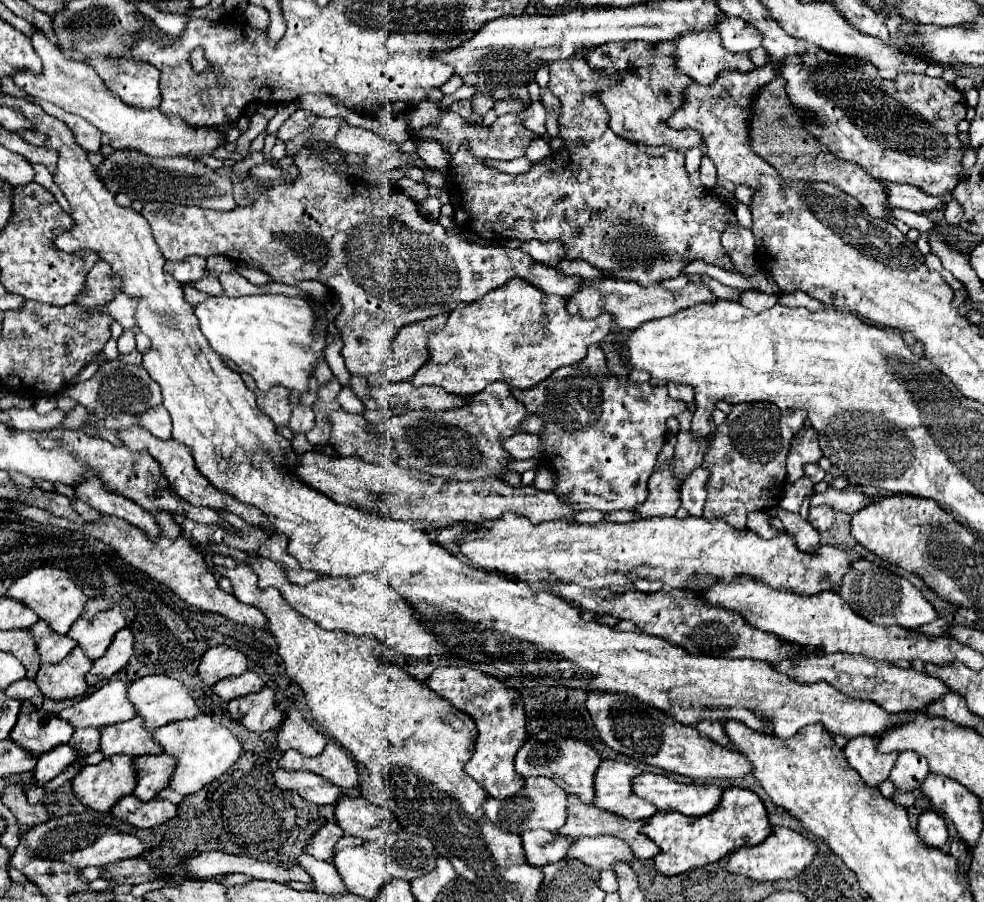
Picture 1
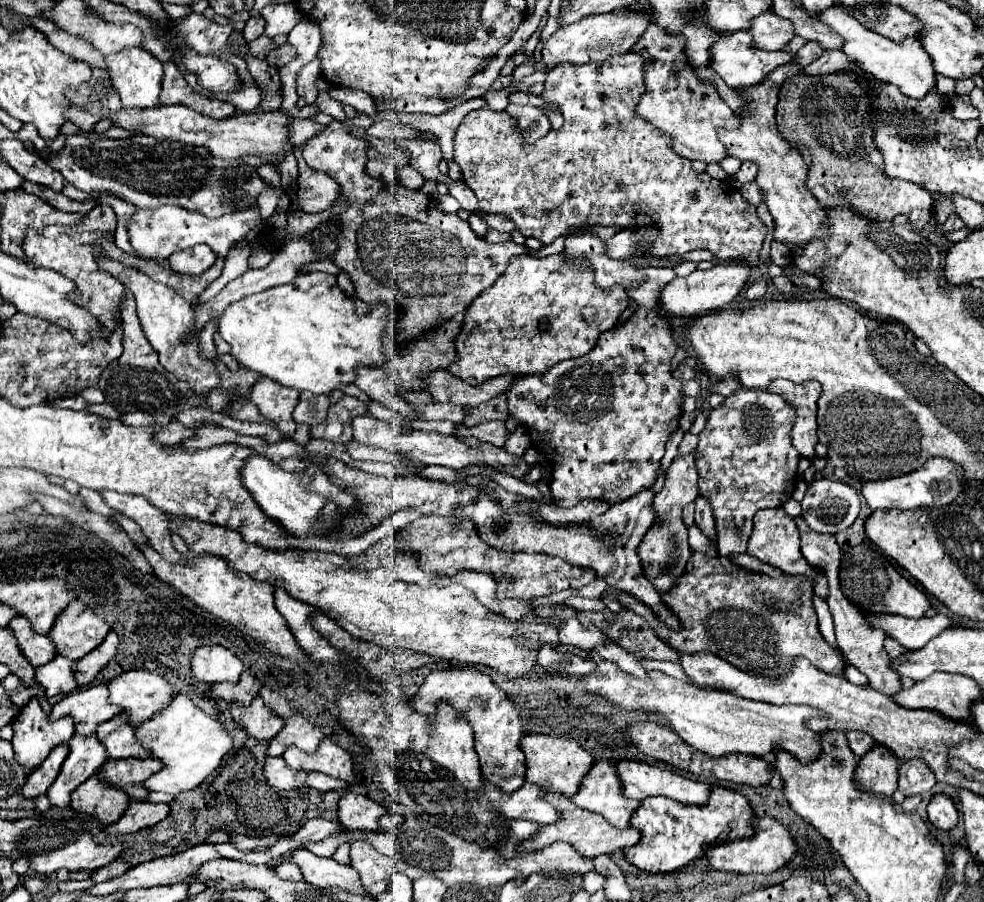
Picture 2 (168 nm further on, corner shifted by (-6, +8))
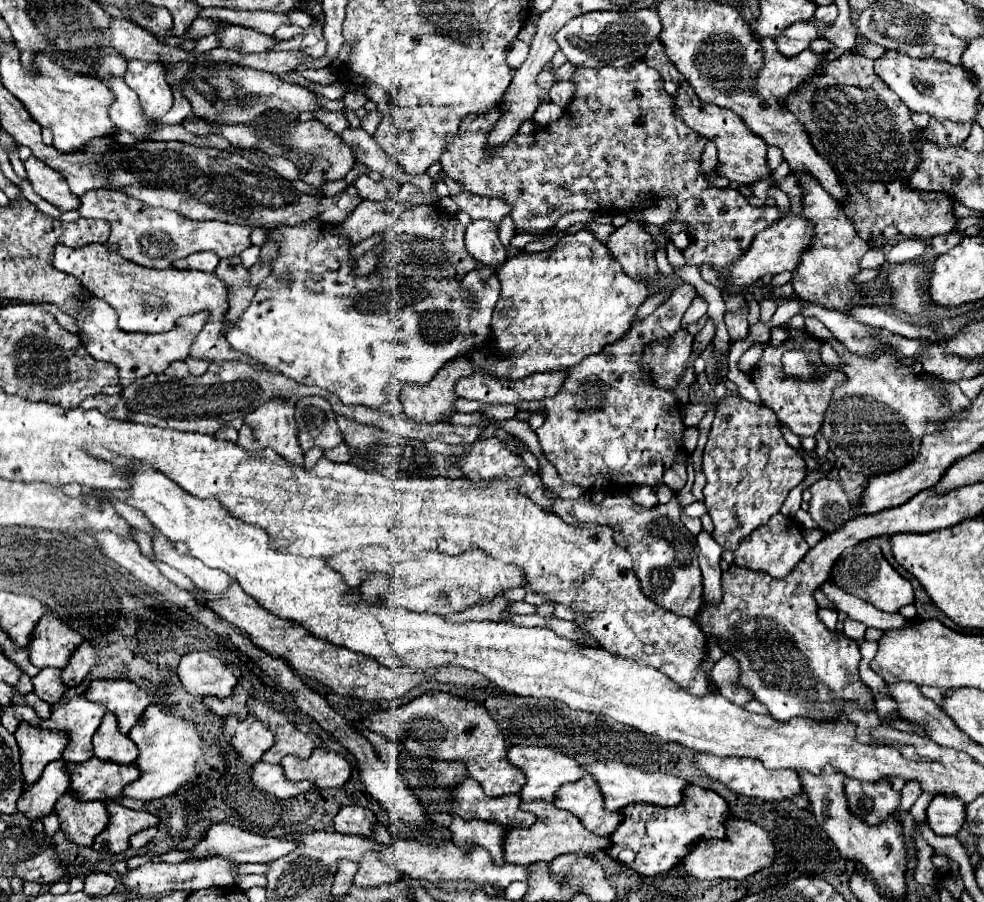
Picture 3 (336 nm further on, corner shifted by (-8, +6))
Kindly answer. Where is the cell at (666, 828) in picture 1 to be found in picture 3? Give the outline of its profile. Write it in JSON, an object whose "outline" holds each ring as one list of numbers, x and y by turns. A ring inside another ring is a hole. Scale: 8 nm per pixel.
{"outline":[[688,786,684,804,672,808,662,808,654,804,628,804,628,808,624,808,622,812,626,818,614,832,612,848,608,848,606,852,614,860,620,860,620,854,626,848,632,850,634,860,626,866,642,876,656,876,670,872,676,864,682,862,682,858,690,852,690,846,694,846,696,840,726,838,724,822,730,816,728,802,720,794,704,790,700,786]]}

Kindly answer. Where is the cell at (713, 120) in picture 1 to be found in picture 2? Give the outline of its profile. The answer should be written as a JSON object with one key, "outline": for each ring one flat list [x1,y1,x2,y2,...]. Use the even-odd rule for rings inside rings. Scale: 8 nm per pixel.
{"outline":[[808,42,806,46,798,50,794,62,774,70,774,74,768,76,762,84,740,90,740,94,748,96,748,104,738,116,740,128,738,130,718,130,718,138,722,138,730,156,740,158,740,160,754,160,758,164,760,170,756,176,756,184,764,190,764,204,768,206,774,218,774,224,776,224,774,240,786,244,790,252,804,248,814,238,826,238,826,234,830,232,822,230,822,226,828,226,826,210,818,204,814,194,806,188,806,174,808,174,806,162,802,160,798,150,794,150,794,146,790,146,790,142,786,142,782,134,778,134,776,102,778,102,778,92,784,80,800,74,810,62,818,60,822,52,824,50,820,48,818,42]]}

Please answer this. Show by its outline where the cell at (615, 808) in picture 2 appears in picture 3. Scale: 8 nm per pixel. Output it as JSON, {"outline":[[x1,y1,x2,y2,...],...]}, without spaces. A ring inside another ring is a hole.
{"outline":[[586,774,584,778,564,784,554,804,580,818,580,822,598,836,612,836,618,824,624,820,622,812,610,812,604,808,604,796,598,782]]}

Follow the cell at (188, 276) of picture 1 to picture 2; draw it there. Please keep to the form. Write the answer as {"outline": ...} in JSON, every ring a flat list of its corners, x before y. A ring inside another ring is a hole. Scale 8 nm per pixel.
{"outline":[[206,244,194,246,194,248,178,252,178,254,172,254,168,258,170,268,174,272,180,272,180,274,202,274,214,262,216,262,216,254]]}

